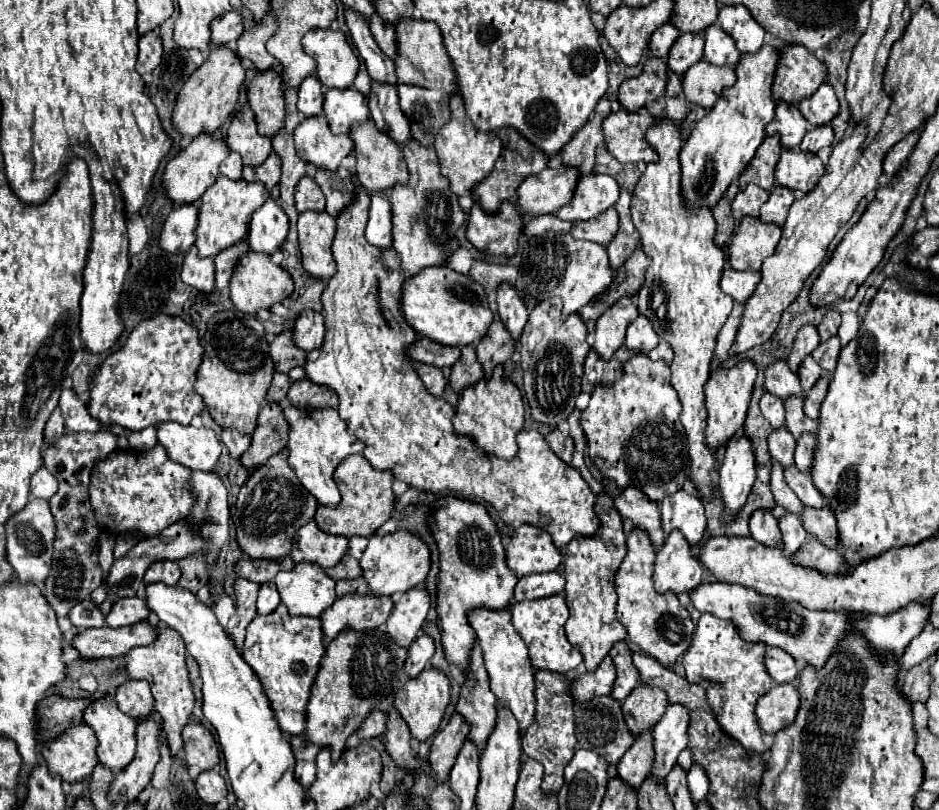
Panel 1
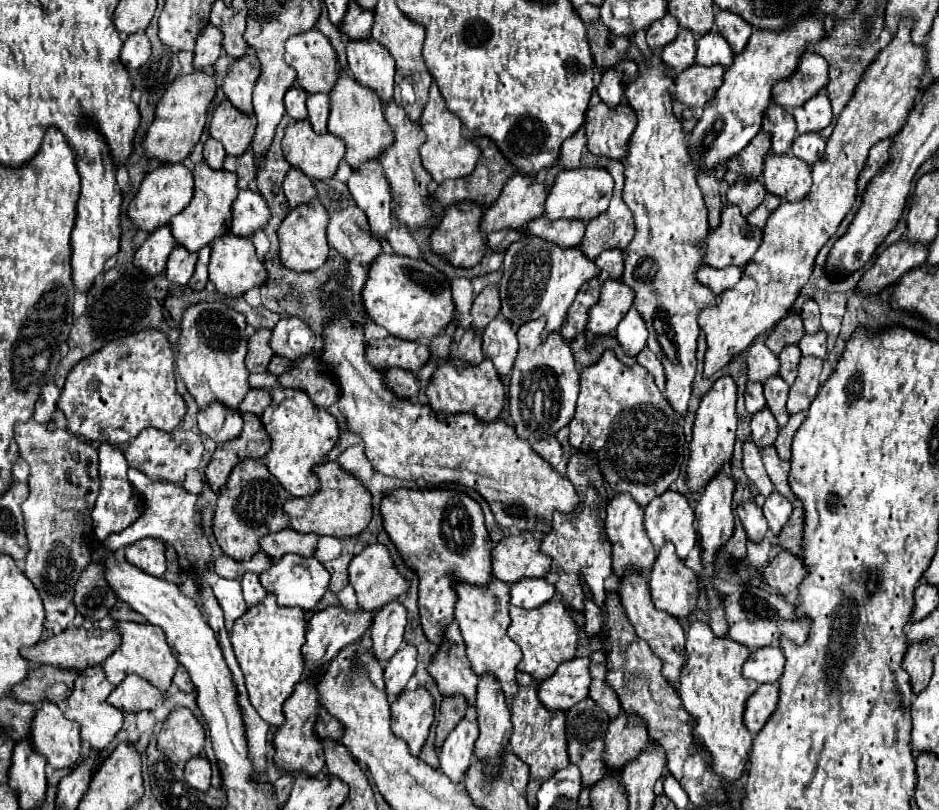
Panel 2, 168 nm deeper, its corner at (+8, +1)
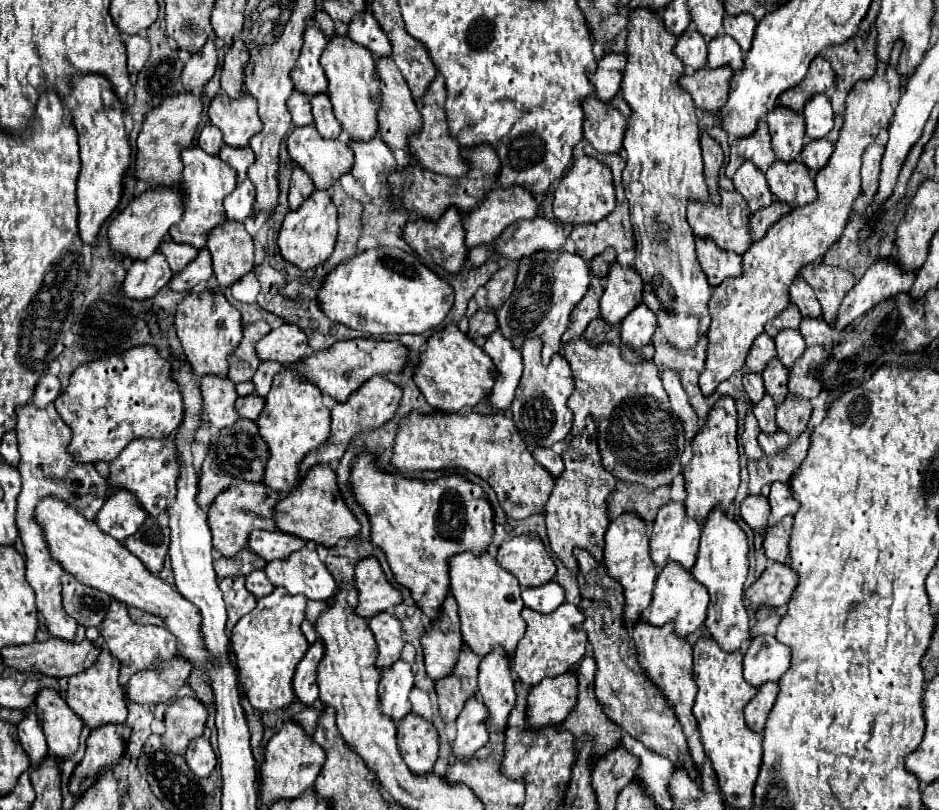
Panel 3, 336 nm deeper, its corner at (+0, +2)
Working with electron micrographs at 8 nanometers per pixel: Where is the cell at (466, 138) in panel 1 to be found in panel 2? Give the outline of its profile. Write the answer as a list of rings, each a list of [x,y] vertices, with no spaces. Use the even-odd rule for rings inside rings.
[[[435,82],[431,84],[429,102],[423,108],[423,114],[419,118],[419,126],[427,134],[427,140],[419,148],[419,154],[421,154],[425,170],[431,174],[431,178],[437,184],[443,180],[449,180],[449,178],[463,178],[463,176],[469,176],[469,172],[473,172],[473,168],[479,160],[479,148],[473,146],[471,140],[461,136],[461,120],[445,108],[445,100],[443,100]]]

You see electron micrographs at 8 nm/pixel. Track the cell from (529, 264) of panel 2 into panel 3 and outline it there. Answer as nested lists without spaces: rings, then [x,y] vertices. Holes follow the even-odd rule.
[[[561,249],[555,253],[537,251],[529,257],[521,257],[515,289],[497,315],[501,333],[511,339],[517,349],[521,349],[525,339],[539,335],[543,341],[543,361],[549,363],[551,355],[561,349],[561,335],[569,327],[571,311],[583,299],[589,285],[591,267],[577,253]]]

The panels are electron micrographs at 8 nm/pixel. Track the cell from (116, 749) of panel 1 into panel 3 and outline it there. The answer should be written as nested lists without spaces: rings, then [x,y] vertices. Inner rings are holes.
[[[100,635],[95,641],[95,645],[101,647],[101,655],[99,655],[97,663],[93,667],[89,667],[87,671],[69,677],[69,685],[67,685],[67,691],[65,691],[67,705],[85,721],[85,725],[89,729],[97,729],[97,727],[103,727],[107,723],[125,723],[127,721],[125,693],[123,693],[123,687],[117,681],[119,665],[109,655],[109,649],[103,647],[104,642],[103,636]]]

